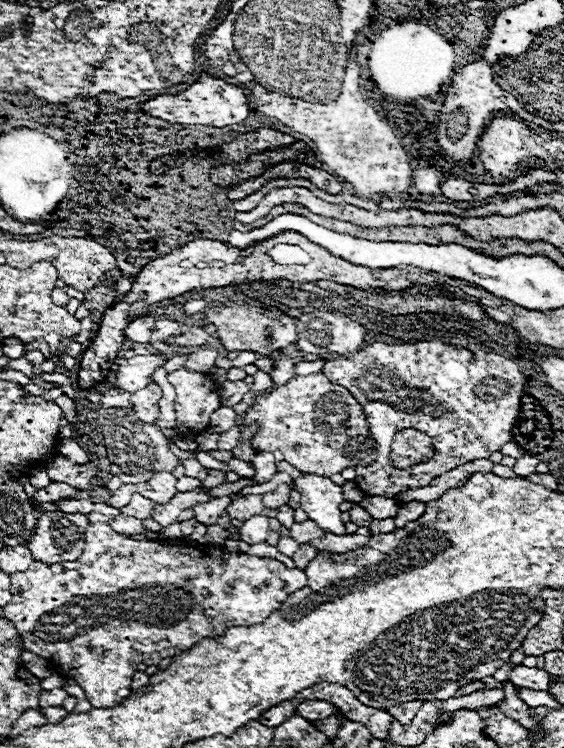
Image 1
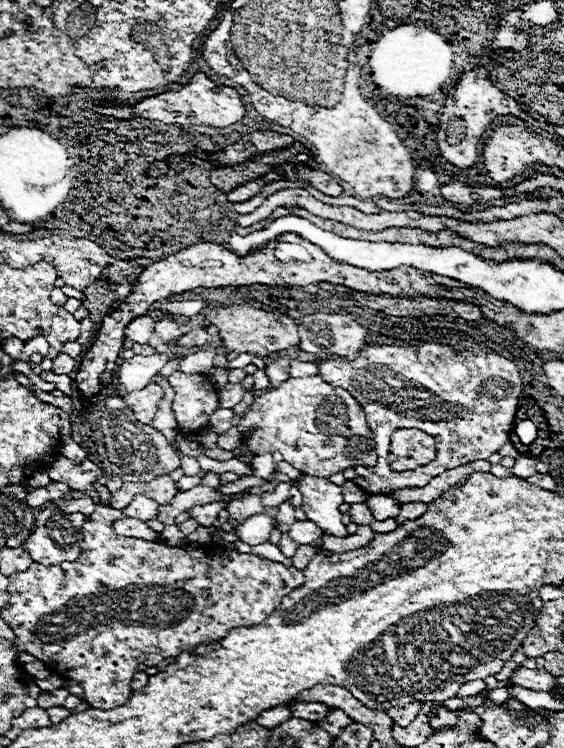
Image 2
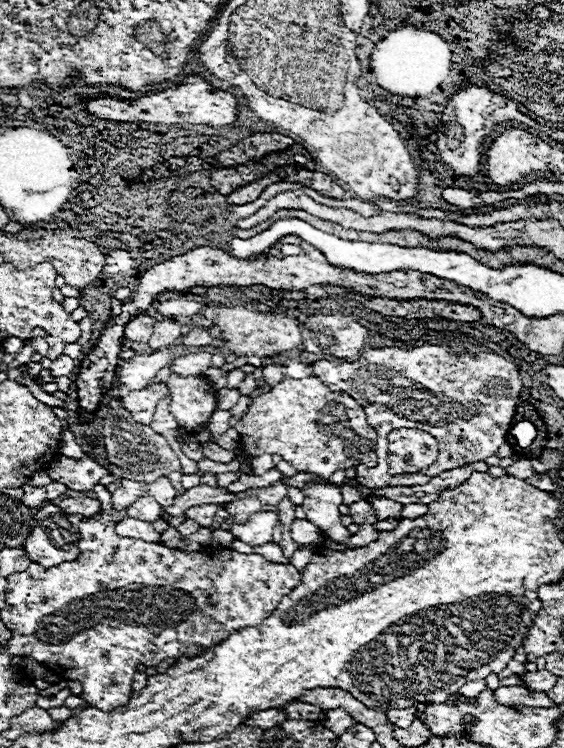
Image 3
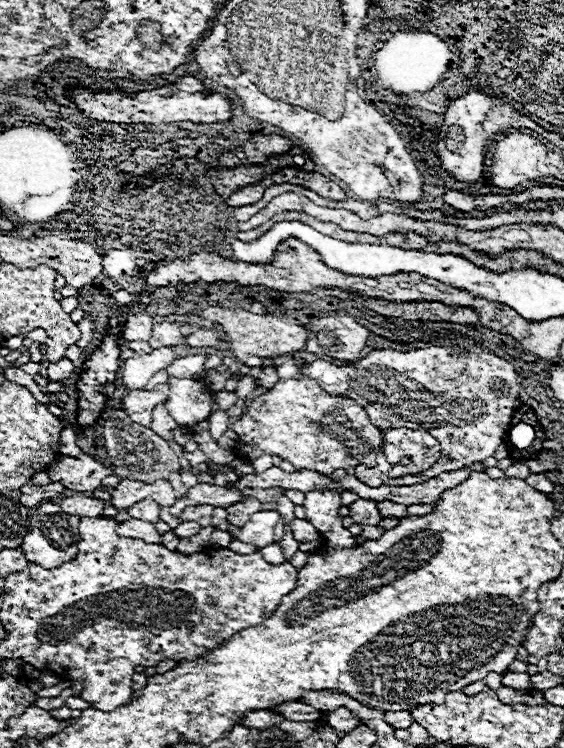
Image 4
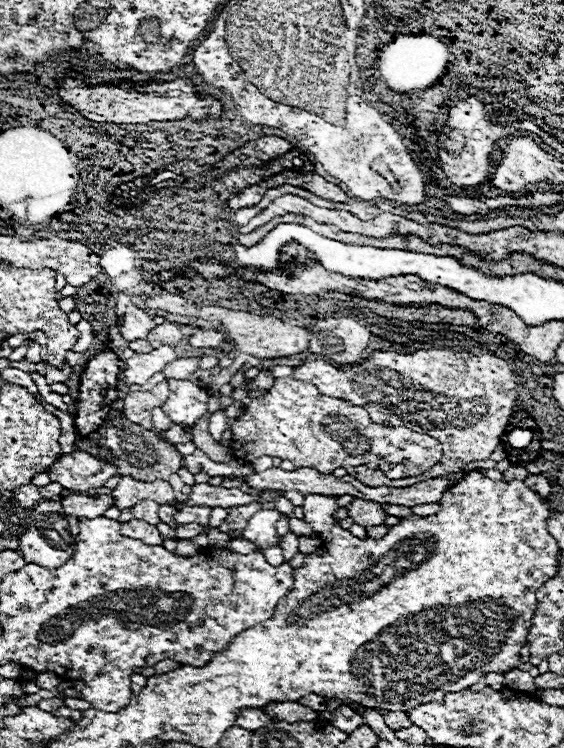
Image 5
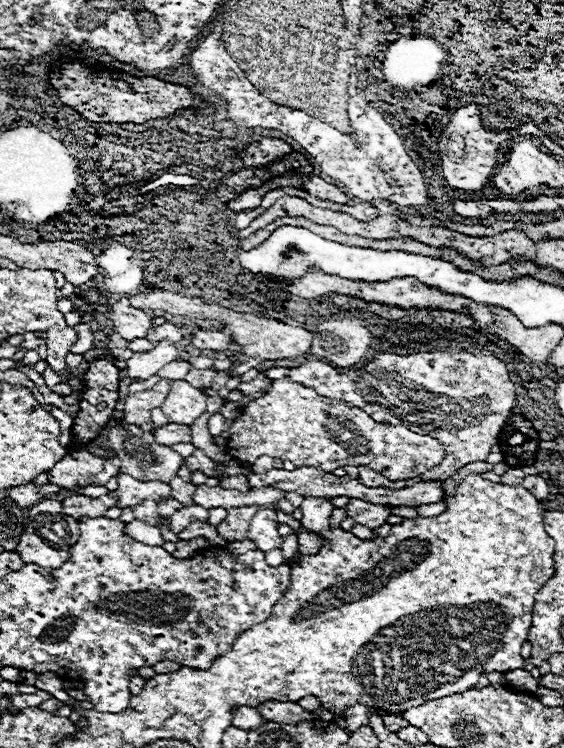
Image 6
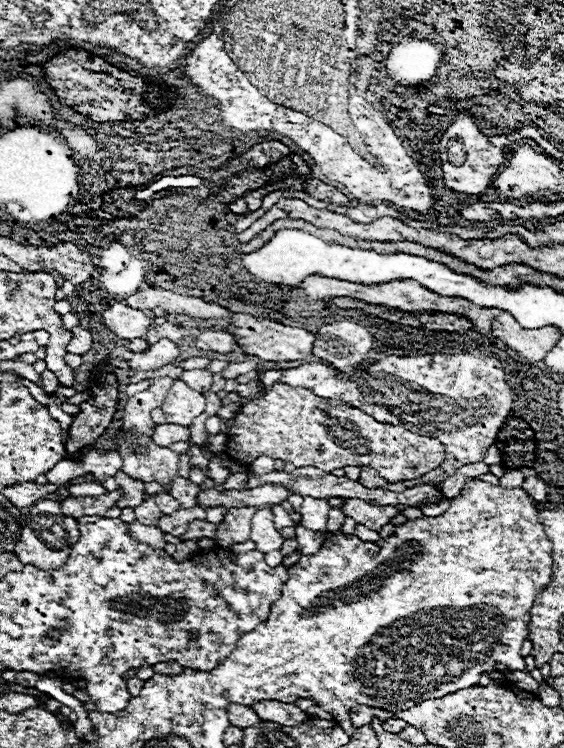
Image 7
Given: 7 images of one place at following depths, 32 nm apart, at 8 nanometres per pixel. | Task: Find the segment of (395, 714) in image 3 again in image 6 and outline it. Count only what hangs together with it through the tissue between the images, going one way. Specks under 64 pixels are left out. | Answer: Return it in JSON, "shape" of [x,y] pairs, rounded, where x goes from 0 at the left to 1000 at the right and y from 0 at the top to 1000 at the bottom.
{"shape":[[[709,952],[706,955],[688,955],[688,957],[681,957],[681,971],[688,971],[688,976],[695,976],[695,979],[706,979],[709,973],[723,971],[723,963],[716,963],[709,957]]]}

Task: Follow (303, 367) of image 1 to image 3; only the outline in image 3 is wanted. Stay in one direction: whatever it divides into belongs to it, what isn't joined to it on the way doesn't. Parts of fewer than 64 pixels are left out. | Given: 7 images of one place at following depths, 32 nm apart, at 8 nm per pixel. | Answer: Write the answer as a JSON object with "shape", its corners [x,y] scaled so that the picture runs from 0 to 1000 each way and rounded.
{"shape":[[[514,481],[504,489],[504,503],[507,505],[539,505],[539,503],[550,503],[550,500],[553,500],[553,487],[539,487],[539,484]]]}

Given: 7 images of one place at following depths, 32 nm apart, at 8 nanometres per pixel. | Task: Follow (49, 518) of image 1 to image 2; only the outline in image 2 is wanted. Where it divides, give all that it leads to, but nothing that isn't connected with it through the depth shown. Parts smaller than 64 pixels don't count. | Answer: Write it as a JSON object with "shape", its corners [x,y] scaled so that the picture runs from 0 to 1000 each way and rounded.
{"shape":[[[78,679],[64,687],[64,706],[46,722],[46,733],[57,749],[71,754],[106,754],[113,749],[135,749],[142,743],[142,701],[152,698],[149,687],[113,687],[103,679]]]}

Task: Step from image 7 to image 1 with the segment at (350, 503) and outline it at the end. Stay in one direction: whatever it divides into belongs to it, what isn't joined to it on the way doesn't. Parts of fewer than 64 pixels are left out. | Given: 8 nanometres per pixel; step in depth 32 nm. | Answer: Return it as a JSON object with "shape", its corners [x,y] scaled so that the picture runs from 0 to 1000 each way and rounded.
{"shape":[[[638,674],[624,676],[624,682],[621,682],[621,698],[628,698],[631,703],[656,703],[660,695],[663,695],[663,693],[660,693]]]}

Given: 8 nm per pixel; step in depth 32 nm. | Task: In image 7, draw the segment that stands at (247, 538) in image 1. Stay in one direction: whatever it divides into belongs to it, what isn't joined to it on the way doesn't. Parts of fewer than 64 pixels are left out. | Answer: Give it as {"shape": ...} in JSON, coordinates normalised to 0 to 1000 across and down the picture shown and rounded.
{"shape":[[[461,679],[443,701],[443,722],[461,738],[493,735],[504,725],[504,719],[486,706],[486,687],[479,679]]]}

